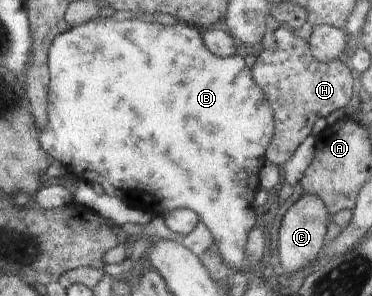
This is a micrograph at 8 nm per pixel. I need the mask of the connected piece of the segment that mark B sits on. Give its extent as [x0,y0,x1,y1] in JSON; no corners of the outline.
[39,17,274,274]

